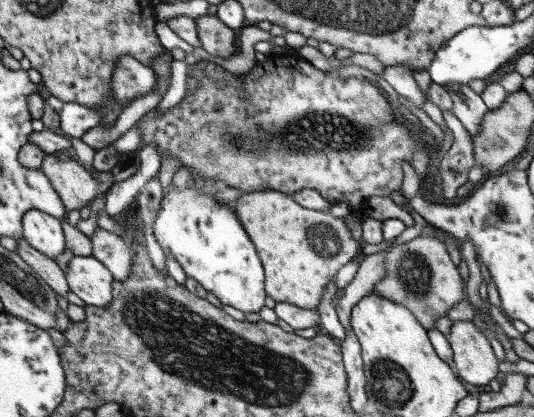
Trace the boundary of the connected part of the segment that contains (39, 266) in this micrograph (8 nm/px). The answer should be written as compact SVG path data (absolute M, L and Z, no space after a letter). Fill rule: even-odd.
M18 239L18 257L22 261L26 261L26 265L30 265L30 269L48 285L48 289L54 291L54 295L58 295L60 299L66 299L68 303L68 283L66 283L66 275L58 269L56 261L40 255L40 251L34 251L26 239Z

